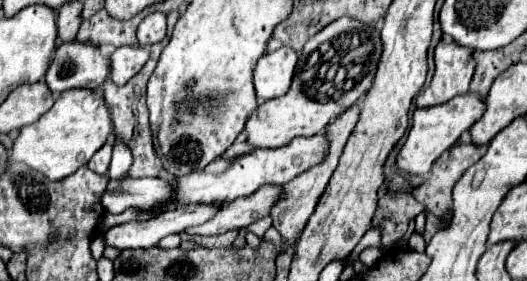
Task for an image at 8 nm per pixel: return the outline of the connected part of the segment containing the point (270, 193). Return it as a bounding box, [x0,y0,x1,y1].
[184,187,280,235]

